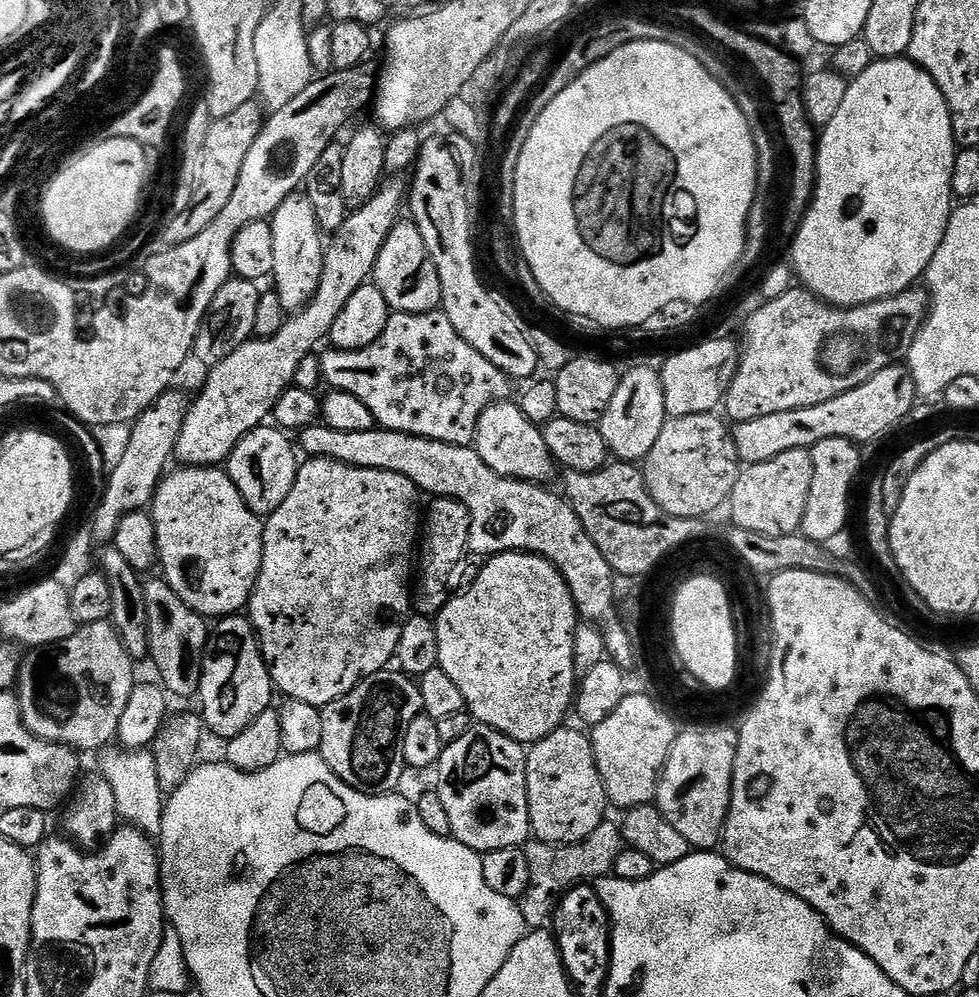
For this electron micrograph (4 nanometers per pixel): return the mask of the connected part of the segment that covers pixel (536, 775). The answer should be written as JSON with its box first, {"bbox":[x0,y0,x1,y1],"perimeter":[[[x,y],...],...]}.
{"bbox":[528,726,606,844],"perimeter":[[[561,726],[555,728],[546,738],[531,745],[528,753],[528,805],[530,806],[530,822],[532,823],[532,836],[544,840],[548,844],[577,844],[582,838],[594,834],[598,825],[606,819],[606,797],[604,783],[598,774],[598,766],[594,758],[592,741],[587,735],[579,732],[581,729]]]}

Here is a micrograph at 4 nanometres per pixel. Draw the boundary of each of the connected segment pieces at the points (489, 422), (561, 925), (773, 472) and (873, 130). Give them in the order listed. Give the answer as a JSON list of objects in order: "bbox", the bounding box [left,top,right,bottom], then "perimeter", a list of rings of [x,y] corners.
[{"bbox":[474,399,554,484],"perimeter":[[[511,399],[490,405],[478,418],[474,447],[482,462],[500,476],[531,480],[533,484],[544,484],[552,476],[554,461],[544,441],[543,431],[523,413],[519,403]]]},{"bbox":[552,882,611,968],"perimeter":[[[581,882],[565,892],[553,916],[552,933],[564,967],[605,968],[611,963],[611,919],[593,885]]]},{"bbox":[730,449,814,534],"perimeter":[[[809,449],[786,450],[786,454],[778,454],[778,458],[770,458],[770,462],[749,464],[743,469],[734,486],[730,497],[732,508],[732,524],[737,528],[744,528],[748,532],[758,534],[790,534],[800,531],[800,523],[806,514],[806,502],[810,498],[810,482],[814,478],[814,462]]]},{"bbox":[790,58,958,308],"perimeter":[[[907,58],[895,60],[877,59],[865,70],[861,76],[855,77],[849,83],[846,99],[838,114],[822,129],[818,136],[816,149],[816,190],[812,193],[812,202],[808,205],[808,213],[800,223],[792,244],[790,263],[798,277],[799,283],[820,299],[834,304],[837,308],[853,308],[862,304],[869,304],[882,298],[897,296],[899,292],[907,292],[913,287],[916,279],[927,273],[930,262],[942,242],[948,229],[948,220],[954,211],[954,197],[952,195],[952,171],[958,145],[956,135],[952,129],[952,115],[948,109],[946,98],[942,90],[930,78],[930,74],[923,68],[912,63]]]}]

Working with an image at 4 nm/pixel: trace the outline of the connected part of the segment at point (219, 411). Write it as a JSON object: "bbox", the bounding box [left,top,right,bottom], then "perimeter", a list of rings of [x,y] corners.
{"bbox":[176,176,407,465],"perimeter":[[[398,176],[387,179],[370,202],[351,211],[338,231],[331,235],[325,249],[322,278],[312,301],[289,315],[274,337],[248,340],[229,358],[209,369],[204,388],[189,405],[176,443],[176,456],[181,465],[223,465],[241,438],[271,417],[278,398],[291,387],[298,364],[331,335],[334,321],[346,302],[355,290],[369,281],[390,230],[401,219],[402,204],[405,205],[407,196],[405,179]]]}

